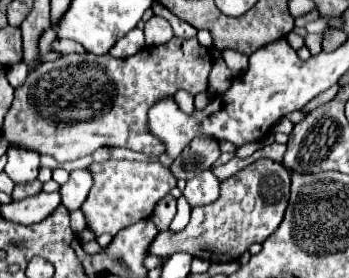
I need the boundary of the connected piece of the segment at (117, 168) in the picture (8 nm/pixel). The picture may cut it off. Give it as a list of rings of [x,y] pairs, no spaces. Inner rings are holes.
[[[103,161],[87,167],[93,175],[93,187],[89,189],[87,199],[81,205],[81,211],[87,219],[87,229],[99,237],[101,233],[117,235],[123,227],[133,225],[141,219],[149,219],[155,205],[173,189],[177,181],[171,177],[171,171],[159,161]]]

